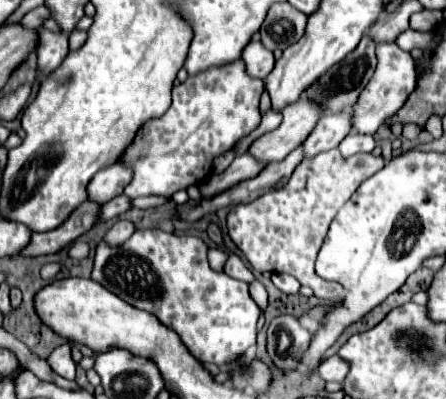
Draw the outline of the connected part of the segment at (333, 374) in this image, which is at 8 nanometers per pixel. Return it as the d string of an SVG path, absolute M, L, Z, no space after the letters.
M337 355L325 359L325 361L319 365L319 377L321 377L323 381L339 381L339 383L343 383L347 371L349 371L347 363L341 361Z

